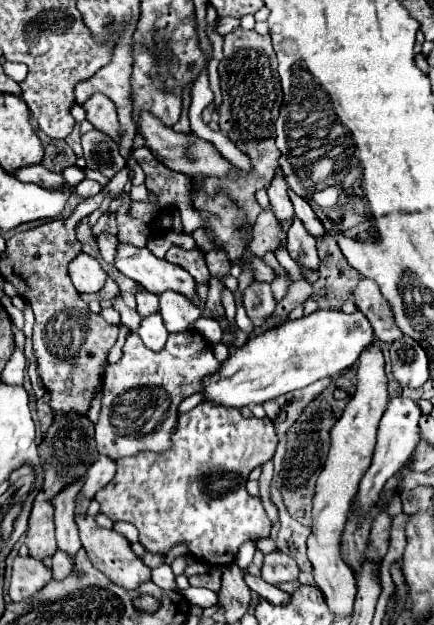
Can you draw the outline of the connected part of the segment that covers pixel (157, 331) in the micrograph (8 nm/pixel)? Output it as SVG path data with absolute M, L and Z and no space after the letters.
M159 312L143 318L137 334L141 336L143 344L147 348L151 348L151 350L161 350L165 346L165 342L167 342L167 336L169 336L169 332L167 332L167 328L165 328Z

